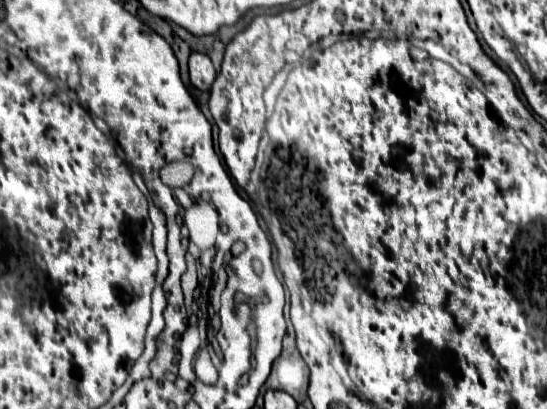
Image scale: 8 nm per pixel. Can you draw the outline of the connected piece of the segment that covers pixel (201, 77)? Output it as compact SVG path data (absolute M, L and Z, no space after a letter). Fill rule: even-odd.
M191 52L191 58L189 58L189 76L191 76L191 84L195 88L209 90L213 80L215 80L215 68L213 68L211 60L205 54Z

